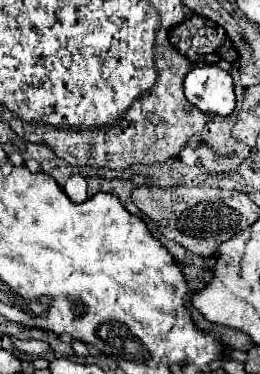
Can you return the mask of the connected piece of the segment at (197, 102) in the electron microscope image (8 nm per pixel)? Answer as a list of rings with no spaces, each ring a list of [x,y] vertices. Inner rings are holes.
[[[217,65],[193,67],[183,79],[183,93],[189,103],[209,115],[229,115],[235,109],[233,79]]]

